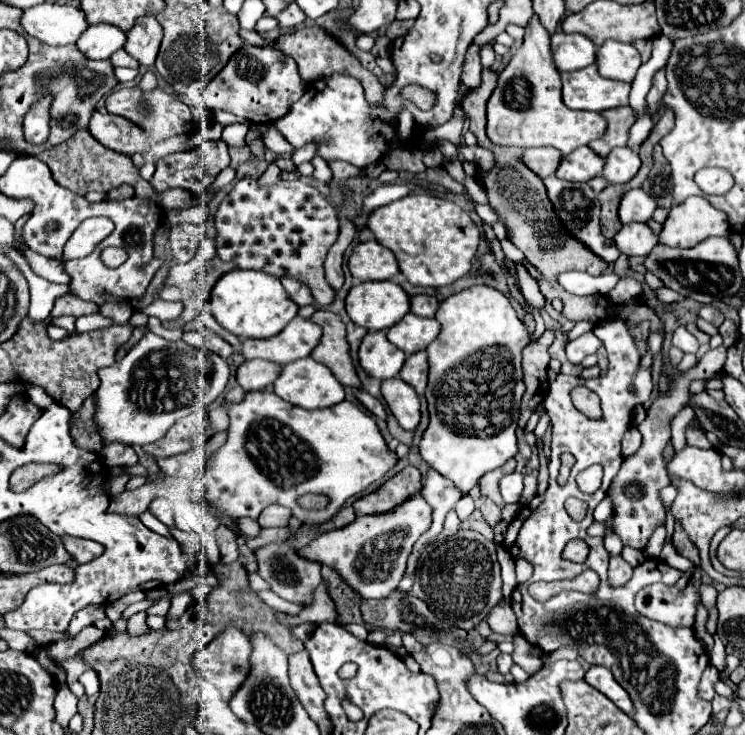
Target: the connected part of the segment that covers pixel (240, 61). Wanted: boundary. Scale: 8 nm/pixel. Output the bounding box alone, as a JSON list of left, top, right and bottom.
[203,45,305,125]

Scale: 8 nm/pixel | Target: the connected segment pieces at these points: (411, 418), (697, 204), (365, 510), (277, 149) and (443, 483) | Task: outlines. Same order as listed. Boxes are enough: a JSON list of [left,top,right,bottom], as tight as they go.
[[381,377,421,429],[659,197,729,247],[353,465,421,515],[263,125,293,155],[405,469,461,575]]

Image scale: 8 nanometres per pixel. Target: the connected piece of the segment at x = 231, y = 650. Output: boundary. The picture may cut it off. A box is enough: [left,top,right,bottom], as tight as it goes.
[193,627,251,699]

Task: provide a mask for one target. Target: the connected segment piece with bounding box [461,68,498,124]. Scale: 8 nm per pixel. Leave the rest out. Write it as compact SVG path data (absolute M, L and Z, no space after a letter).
M483 68L481 85L464 96L461 106L470 124L486 124L486 104L497 86L497 78L497 74L490 68Z

